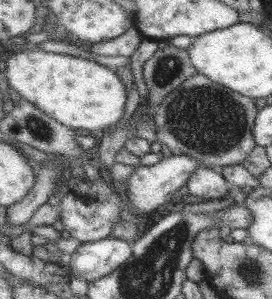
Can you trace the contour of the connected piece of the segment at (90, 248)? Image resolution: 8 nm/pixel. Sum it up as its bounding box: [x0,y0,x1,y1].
[69,236,133,282]

